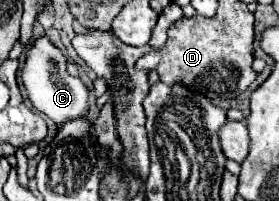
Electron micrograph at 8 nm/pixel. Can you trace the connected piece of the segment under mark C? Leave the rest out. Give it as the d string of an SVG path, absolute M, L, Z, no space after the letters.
M46 35L36 39L34 45L28 49L26 63L22 69L22 83L28 91L34 109L46 113L56 125L64 125L70 119L84 117L88 89L80 79L70 77L66 73L66 57L60 53L58 47L52 45L52 41Z

